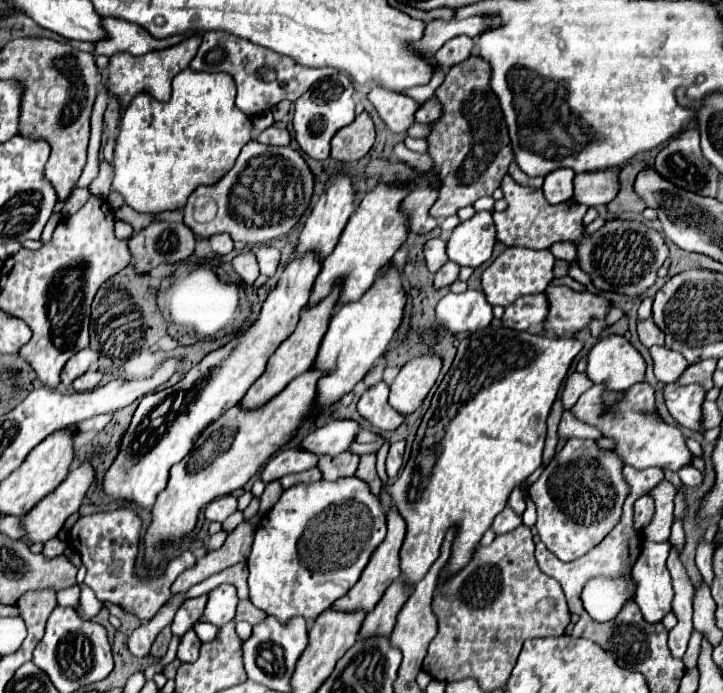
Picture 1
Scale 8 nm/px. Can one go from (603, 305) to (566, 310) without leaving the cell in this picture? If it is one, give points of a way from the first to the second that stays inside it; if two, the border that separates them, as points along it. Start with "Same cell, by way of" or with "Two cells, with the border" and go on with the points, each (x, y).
Same cell, by way of (585, 313)

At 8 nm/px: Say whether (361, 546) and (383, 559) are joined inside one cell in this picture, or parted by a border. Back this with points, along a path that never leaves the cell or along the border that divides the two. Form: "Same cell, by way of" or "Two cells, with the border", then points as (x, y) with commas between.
Two cells, with the border (341, 598), (353, 588), (353, 585), (361, 577), (363, 569), (366, 569), (367, 563), (370, 561), (375, 549), (383, 542), (387, 532), (386, 514)

